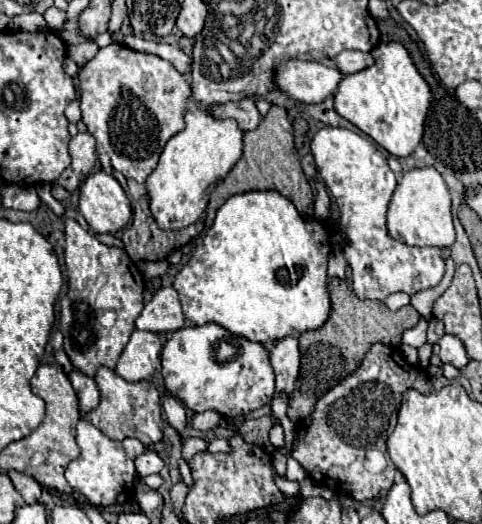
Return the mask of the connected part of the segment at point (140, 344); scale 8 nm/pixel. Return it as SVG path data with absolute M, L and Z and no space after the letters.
M136 329L130 335L130 341L126 343L116 363L116 373L132 383L150 379L156 369L156 363L160 361L160 351L162 351L162 341L156 333Z

